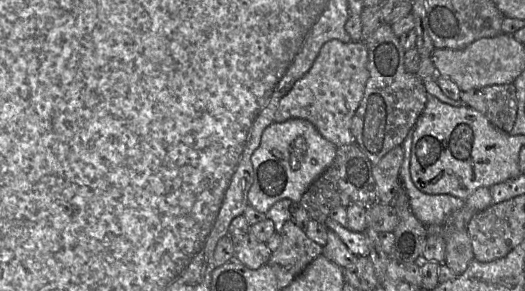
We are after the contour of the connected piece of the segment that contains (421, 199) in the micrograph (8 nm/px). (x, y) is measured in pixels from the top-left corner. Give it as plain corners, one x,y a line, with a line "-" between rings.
404,161
400,169
400,188
403,188
409,197
410,207
413,214
425,226
442,225
442,223
455,211
465,205
465,200
448,194
427,194
420,191
414,184
411,171
410,161

